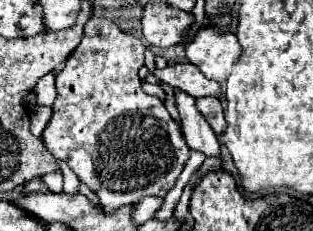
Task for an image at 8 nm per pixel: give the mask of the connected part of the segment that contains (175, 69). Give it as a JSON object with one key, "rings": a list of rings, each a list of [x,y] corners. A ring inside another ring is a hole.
{"rings":[[[177,63],[167,65],[165,69],[155,69],[153,75],[161,83],[169,83],[171,87],[185,91],[193,97],[219,97],[223,93],[221,85],[217,81],[207,79],[193,63]]]}

